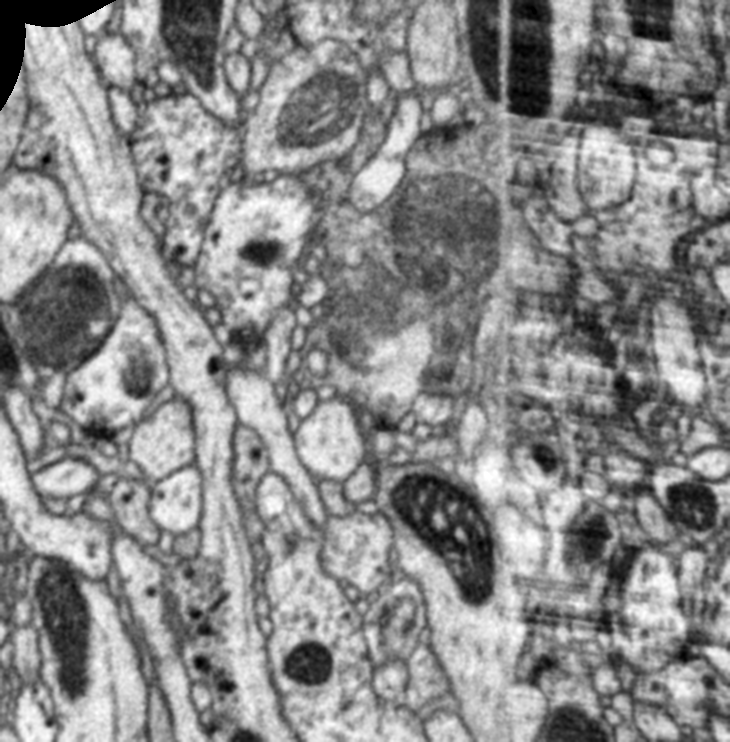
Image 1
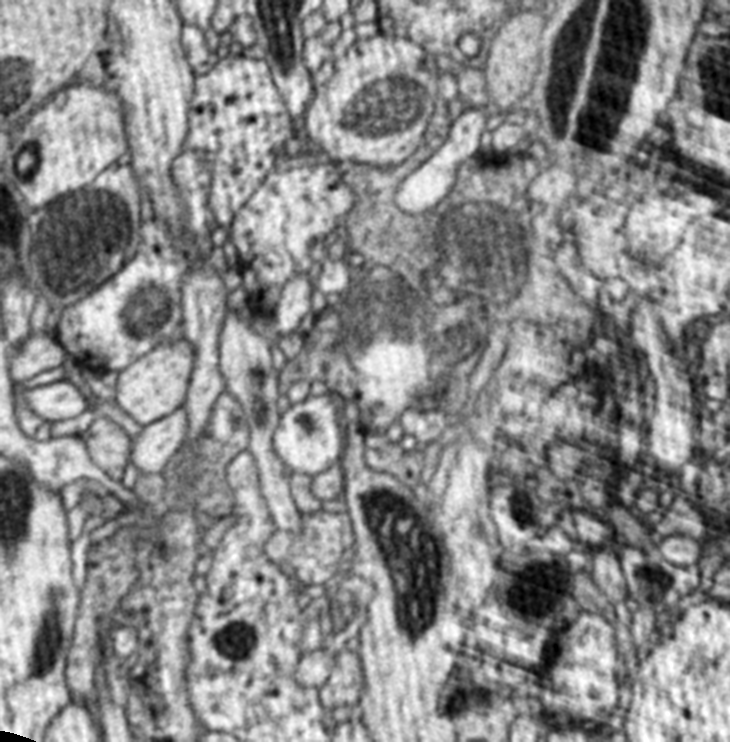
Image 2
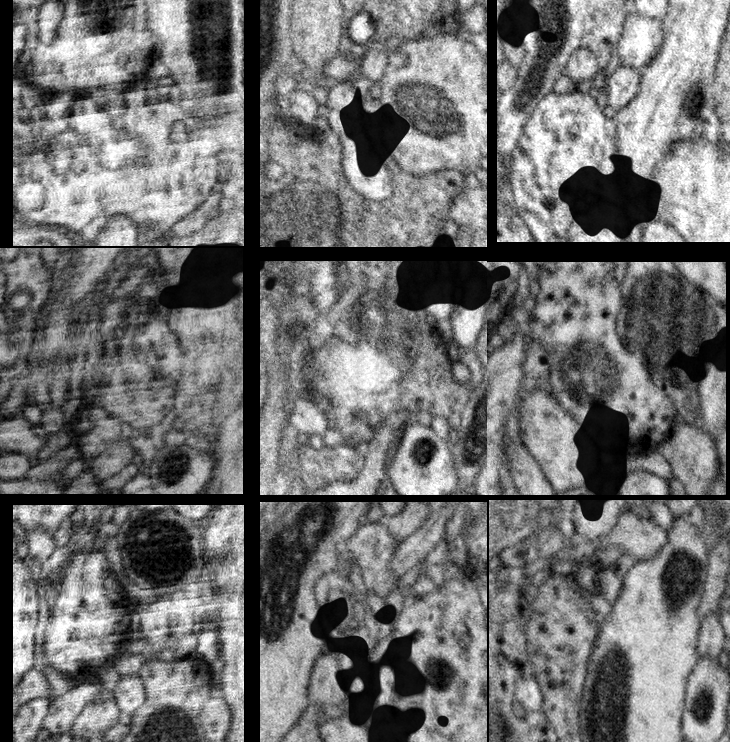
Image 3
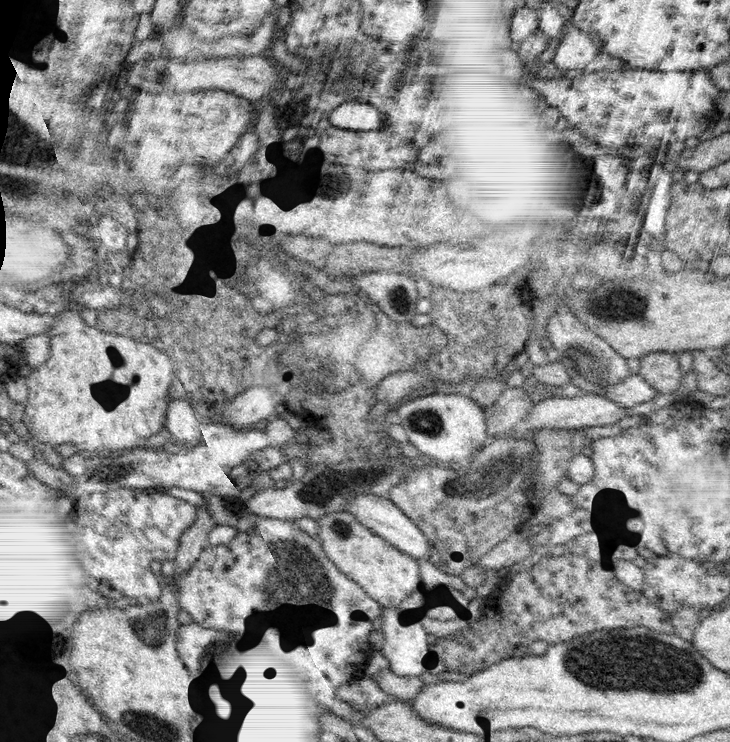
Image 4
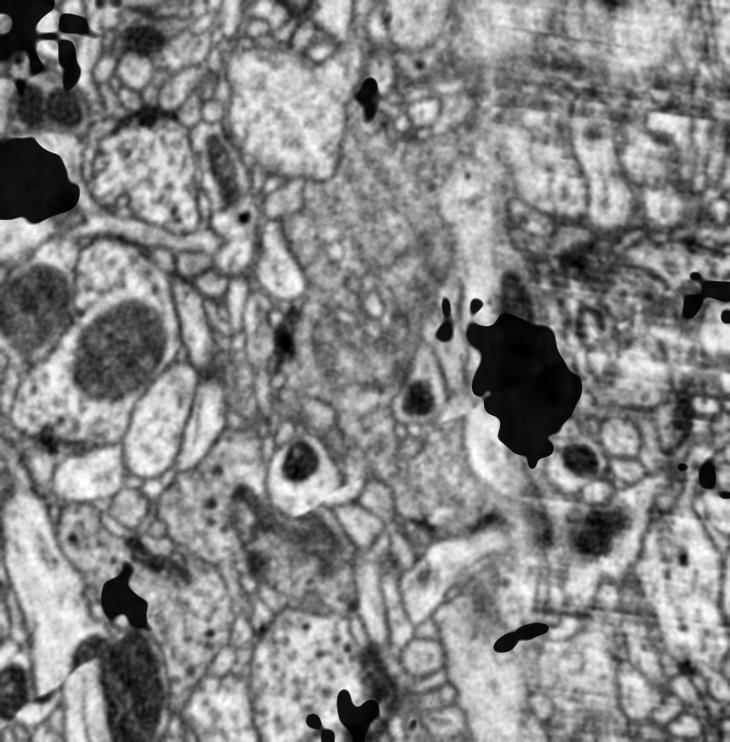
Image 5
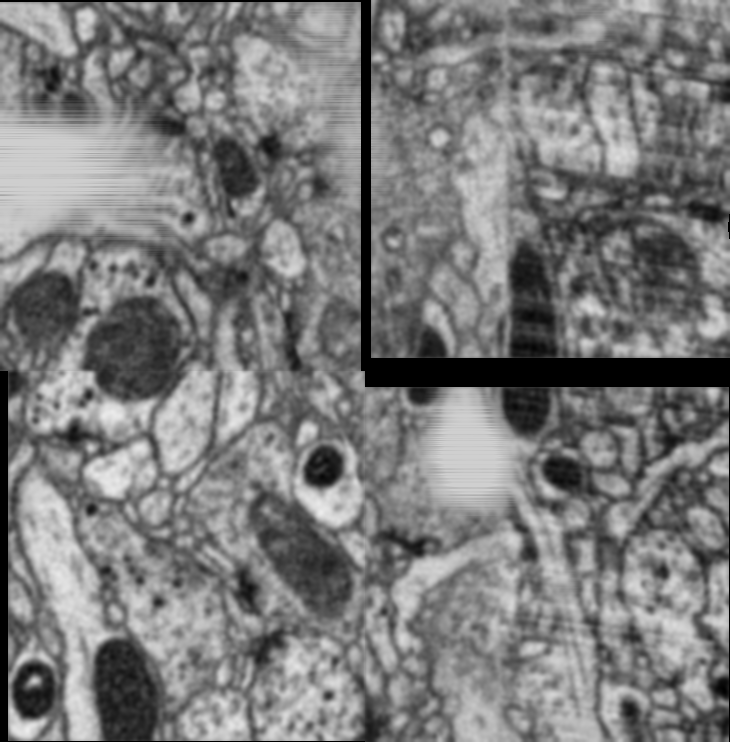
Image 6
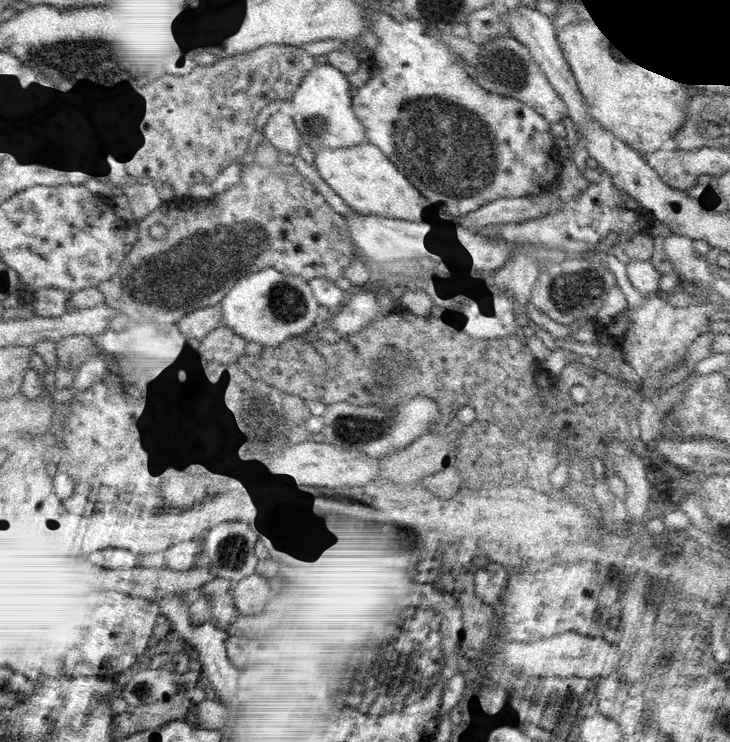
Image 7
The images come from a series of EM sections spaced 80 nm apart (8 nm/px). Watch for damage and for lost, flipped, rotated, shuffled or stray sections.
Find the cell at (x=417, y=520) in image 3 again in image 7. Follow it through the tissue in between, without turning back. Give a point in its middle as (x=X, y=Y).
(x=196, y=325)

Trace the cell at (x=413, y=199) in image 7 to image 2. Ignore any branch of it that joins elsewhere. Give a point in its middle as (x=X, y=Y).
(x=148, y=390)

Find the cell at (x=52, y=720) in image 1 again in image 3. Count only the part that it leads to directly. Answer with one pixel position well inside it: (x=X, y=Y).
(x=708, y=688)

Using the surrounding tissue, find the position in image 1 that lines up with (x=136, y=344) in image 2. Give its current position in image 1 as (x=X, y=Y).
(x=136, y=402)

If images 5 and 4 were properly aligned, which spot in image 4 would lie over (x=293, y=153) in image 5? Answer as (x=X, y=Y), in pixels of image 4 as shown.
(x=137, y=396)

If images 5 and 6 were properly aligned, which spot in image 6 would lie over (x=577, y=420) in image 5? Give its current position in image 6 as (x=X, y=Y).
(x=557, y=433)

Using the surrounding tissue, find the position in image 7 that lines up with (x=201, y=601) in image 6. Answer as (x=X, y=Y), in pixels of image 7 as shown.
(x=181, y=158)

